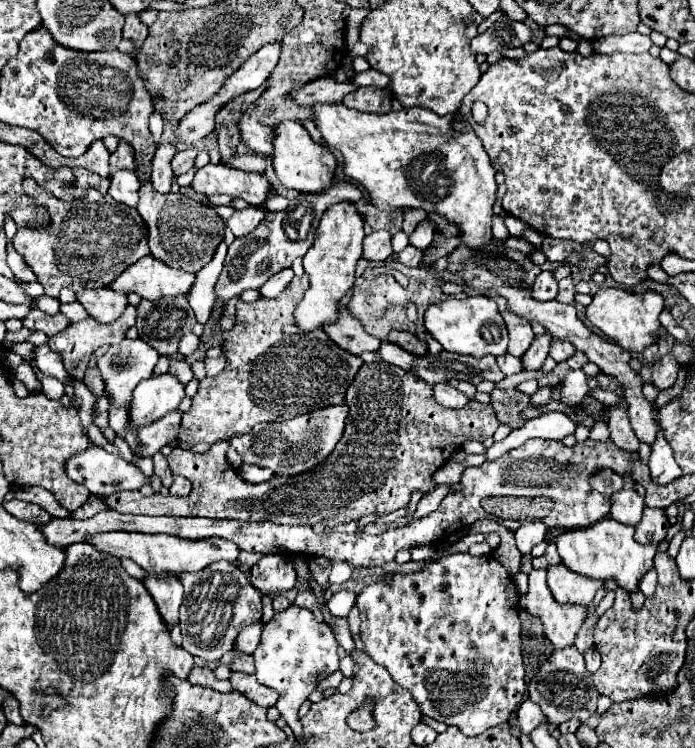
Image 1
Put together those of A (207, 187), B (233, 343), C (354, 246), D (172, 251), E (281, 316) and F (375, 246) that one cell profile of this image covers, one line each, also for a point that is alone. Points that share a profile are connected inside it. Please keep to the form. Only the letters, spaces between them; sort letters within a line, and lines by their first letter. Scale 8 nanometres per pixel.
A
B E
C
D
F

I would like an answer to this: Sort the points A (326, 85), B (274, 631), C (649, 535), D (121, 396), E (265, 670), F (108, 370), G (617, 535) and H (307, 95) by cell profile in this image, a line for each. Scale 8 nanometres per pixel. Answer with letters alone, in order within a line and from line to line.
A H
B E
C
D F
G

